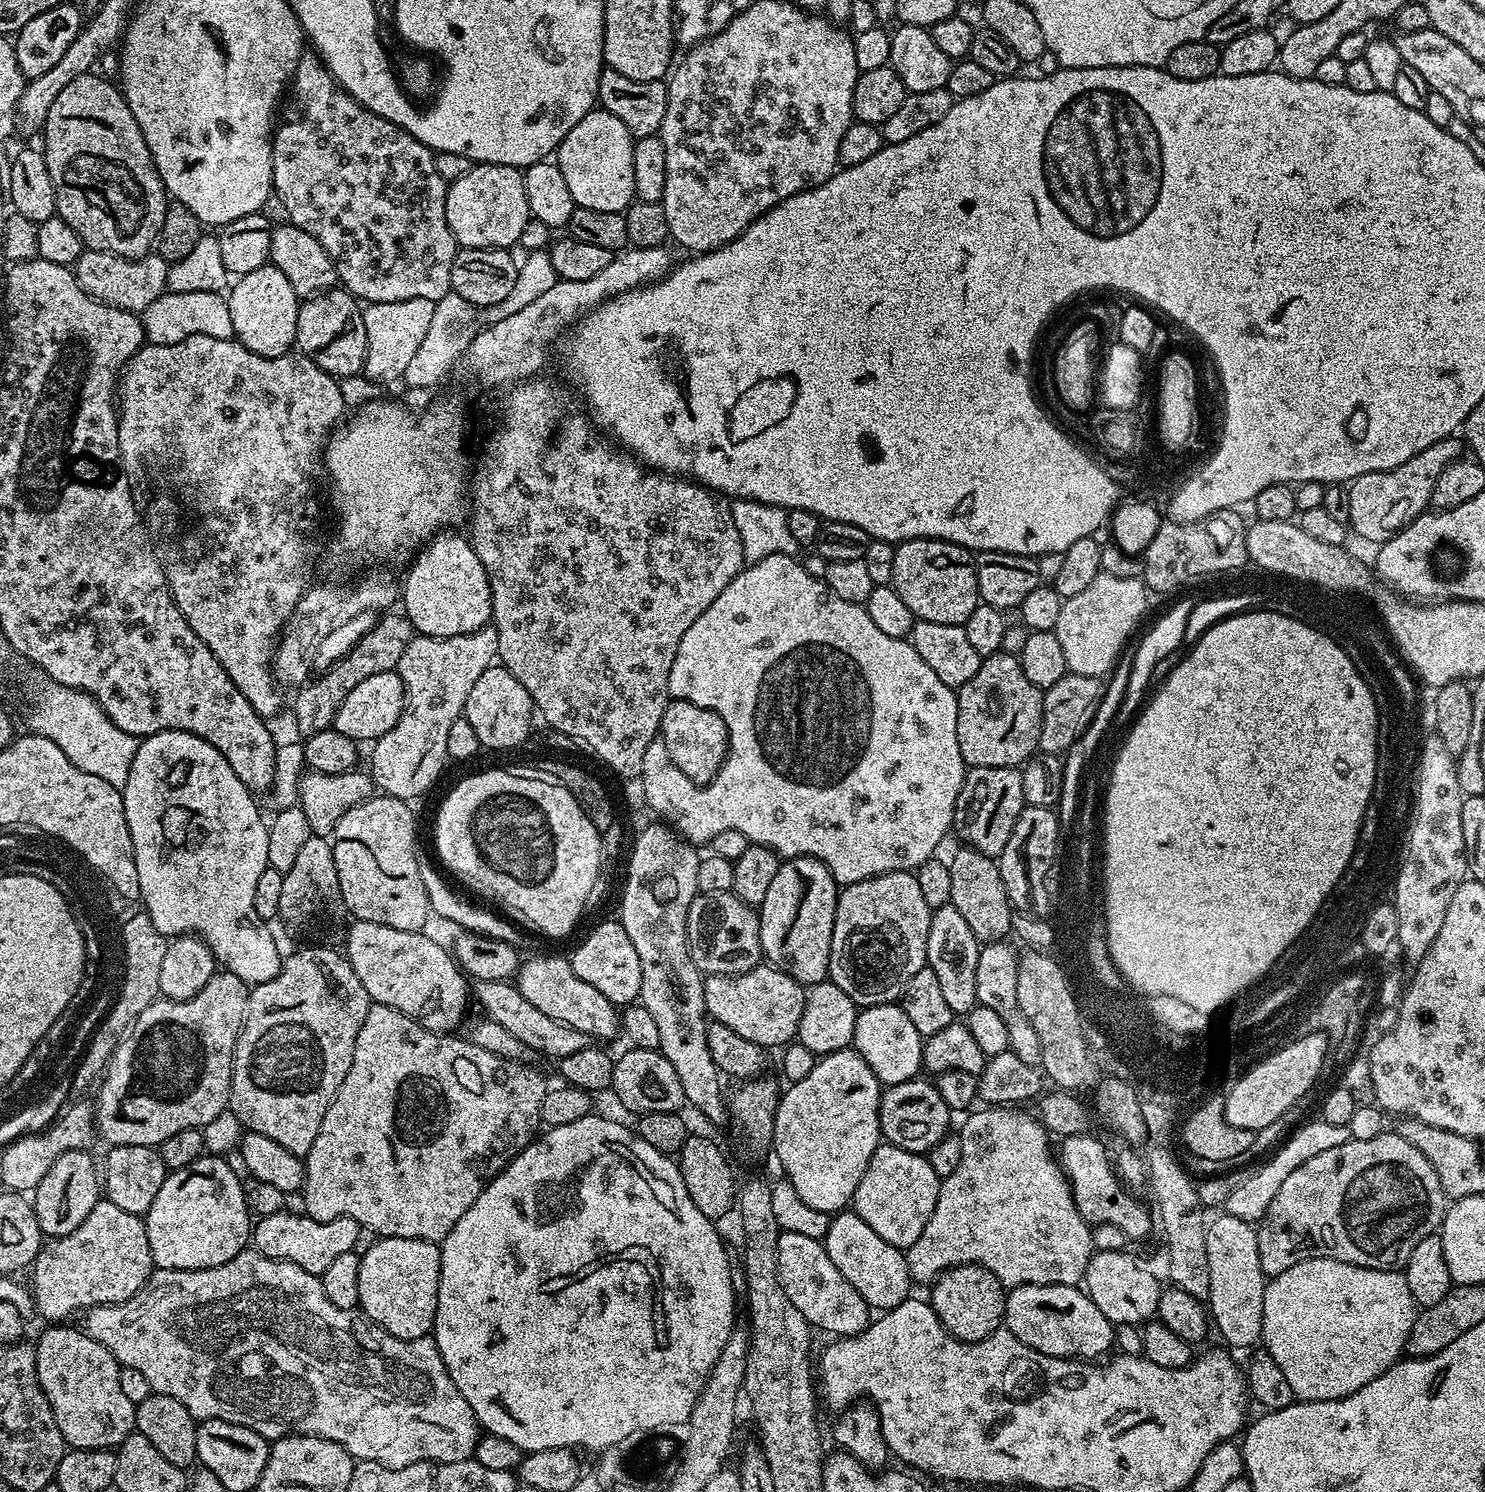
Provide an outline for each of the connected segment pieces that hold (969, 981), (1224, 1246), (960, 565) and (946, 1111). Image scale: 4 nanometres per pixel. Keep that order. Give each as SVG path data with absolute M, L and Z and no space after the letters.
M952 903L933 911L930 934L926 942L927 967L934 970L950 1010L960 1018L967 1017L968 1011L977 1007L978 958L981 947L974 930L970 930L969 924L964 921L962 914L958 914Z
M1221 1213L1205 1227L1209 1294L1206 1302L1213 1324L1223 1340L1246 1348L1263 1335L1262 1310L1267 1281L1258 1256L1257 1229L1244 1219Z
M920 536L917 540L904 540L895 545L894 574L890 587L910 606L912 615L917 620L926 622L946 622L947 624L964 624L970 614L982 602L978 590L978 574L976 573L976 556L961 544L945 540L931 540Z
M917 1078L887 1085L880 1097L880 1128L883 1139L902 1150L910 1150L921 1154L931 1152L934 1146L938 1146L944 1140L944 1137L949 1135L951 1128L948 1127L951 1126L952 1116L954 1116L953 1109L948 1107L948 1104L942 1098L942 1094L936 1089L935 1083L931 1079L924 1079Z

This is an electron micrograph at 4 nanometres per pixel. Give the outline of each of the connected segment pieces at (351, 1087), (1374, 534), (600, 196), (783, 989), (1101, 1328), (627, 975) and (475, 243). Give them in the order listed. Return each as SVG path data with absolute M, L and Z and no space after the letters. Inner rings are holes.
M369 1003L368 1013L366 1014L366 1022L362 1022L362 1030L358 1030L358 1042L354 1042L354 1062L350 1062L350 1070L346 1070L346 1078L342 1078L342 1086L338 1086L338 1090L334 1094L334 1098L330 1102L330 1106L326 1110L326 1114L322 1118L322 1126L318 1126L318 1138L314 1138L314 1146L310 1146L307 1157L304 1160L304 1186L302 1189L302 1197L304 1196L303 1211L307 1215L312 1216L318 1222L330 1222L334 1218L354 1218L354 1222L358 1222L361 1228L369 1228L376 1232L377 1237L393 1236L394 1238L414 1238L415 1240L431 1240L433 1242L442 1242L450 1234L450 1230L454 1230L454 1226L458 1222L458 1218L462 1218L462 1214L466 1214L466 1210L470 1210L470 1206L474 1206L474 1202L478 1198L478 1194L482 1194L482 1190L490 1181L503 1170L508 1163L521 1152L522 1149L528 1147L537 1135L536 1127L541 1127L540 1111L544 1102L544 1096L548 1092L549 1081L544 1081L544 1076L539 1072L539 1067L522 1064L516 1060L510 1060L506 1057L499 1057L490 1050L480 1049L479 1046L472 1044L468 1038L459 1040L456 1034L441 1034L432 1032L428 1028L421 1026L419 1021L413 1020L404 1013L400 1013L390 1006Z
M1456 438L1439 440L1434 446L1426 446L1422 454L1414 454L1410 462L1402 462L1402 466L1394 466L1394 470L1382 470L1362 474L1358 479L1347 485L1350 498L1350 518L1347 527L1356 532L1364 540L1369 540L1372 546L1379 546L1384 541L1416 520L1432 503L1434 482L1438 474L1450 466L1452 460L1461 459L1461 441Z
M593 110L562 138L559 148L554 153L554 162L562 170L563 176L574 198L576 207L586 210L610 210L624 212L628 205L633 203L636 191L634 190L634 138L626 126L622 126L619 118L603 110Z
M767 962L737 976L704 976L705 1013L715 1023L730 1026L734 1034L742 1034L742 1038L765 1050L783 1049L797 1039L805 999L805 985Z
M1023 1284L1007 1289L1003 1327L1014 1334L1018 1342L1063 1360L1096 1362L1113 1351L1113 1324L1108 1321L1106 1314L1102 1314L1102 1310L1098 1310L1098 1306L1094 1306L1083 1287L1074 1284Z
M615 919L600 924L580 945L576 953L570 956L574 974L582 982L590 982L594 990L602 990L606 998L617 1006L628 1006L639 997L642 986L642 966L638 962L638 950L626 934L626 930Z
M476 164L448 185L446 222L450 222L450 230L461 248L511 249L519 245L522 229L529 219L521 169L505 164Z

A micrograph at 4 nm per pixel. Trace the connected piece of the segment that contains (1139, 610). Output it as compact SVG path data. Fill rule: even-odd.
M1101 572L1082 594L1074 594L1074 598L1064 601L1062 614L1058 617L1056 637L1062 642L1062 654L1066 654L1066 666L1069 672L1074 674L1086 674L1087 676L1107 677L1120 659L1120 654L1129 643L1132 631L1140 624L1144 611L1148 608L1149 589L1143 579L1140 578L1114 578L1114 574Z

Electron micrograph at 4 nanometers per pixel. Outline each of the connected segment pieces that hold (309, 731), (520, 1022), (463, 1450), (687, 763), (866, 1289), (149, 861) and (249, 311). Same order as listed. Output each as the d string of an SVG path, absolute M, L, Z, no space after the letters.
M381 615L376 625L346 655L325 667L320 677L309 679L297 691L301 692L292 704L292 716L296 719L296 728L301 732L301 737L307 738L333 727L338 706L342 706L346 694L350 694L350 690L354 690L358 682L366 682L366 678L371 678L374 674L393 671L402 658L402 650L412 640L413 635L414 629L407 616Z
M477 980L474 984L474 1000L484 1007L482 1012L485 1017L498 1022L503 1029L514 1034L514 1037L530 1046L541 1057L549 1056L552 1062L559 1062L566 1058L566 1054L575 1054L577 1050L590 1047L590 1037L582 1034L582 1030L574 1030L574 1026L566 1026L566 1022L550 1018L550 1014L542 1014L538 1006L522 996L515 983L506 980Z
M245 1250L240 1252L234 1258L230 1258L230 1262L222 1262L222 1266L214 1266L213 1268L203 1268L202 1270L174 1270L173 1268L156 1268L152 1276L144 1283L144 1289L132 1296L126 1302L121 1304L99 1304L97 1308L87 1309L83 1327L86 1329L88 1336L94 1338L94 1342L102 1342L102 1346L106 1346L106 1350L110 1350L110 1354L117 1362L126 1368L133 1368L140 1371L146 1378L146 1382L150 1382L153 1393L166 1394L170 1398L174 1398L178 1402L182 1402L182 1406L186 1406L186 1410L190 1410L193 1418L199 1422L201 1420L221 1420L222 1422L234 1422L238 1426L246 1426L250 1430L254 1430L258 1435L264 1437L265 1440L271 1442L280 1440L284 1436L321 1436L330 1442L338 1442L338 1446L342 1446L347 1452L357 1461L369 1460L370 1462L378 1462L387 1468L401 1468L402 1466L410 1466L417 1464L423 1460L431 1460L433 1464L445 1464L446 1462L462 1462L463 1460L473 1459L476 1451L476 1444L482 1435L482 1429L476 1422L474 1410L470 1410L470 1406L466 1402L466 1398L462 1398L462 1394L458 1390L458 1386L454 1386L454 1382L448 1373L446 1362L442 1358L442 1354L438 1350L435 1339L431 1335L423 1336L422 1338L414 1338L413 1340L403 1340L402 1338L394 1338L394 1334L390 1334L386 1329L379 1328L377 1324L373 1324L367 1316L356 1310L342 1310L338 1306L334 1306L334 1302L330 1302L330 1298L326 1298L326 1290L322 1290L322 1282L319 1276L310 1274L306 1270L302 1270L302 1266L294 1266L285 1260L271 1260L266 1258L262 1253L255 1250Z
M669 699L660 723L659 739L664 741L663 752L670 757L670 762L695 782L697 791L707 790L707 784L716 777L718 770L722 770L722 766L726 766L726 758L730 754L728 727L722 714L685 700Z
M843 1210L832 1216L832 1225L822 1241L830 1262L842 1270L842 1278L862 1294L869 1309L887 1310L897 1308L903 1300L909 1299L914 1281L908 1269L908 1257L901 1249L890 1246L881 1236L862 1220L858 1213Z
M165 730L156 732L153 736L143 737L137 743L134 762L130 766L130 774L126 778L126 786L122 789L124 797L124 809L126 810L126 826L130 826L130 842L134 846L134 866L138 866L138 886L140 887L140 900L143 911L148 913L148 917L154 922L156 929L166 938L177 936L187 936L195 934L200 939L205 940L210 946L210 950L215 954L217 961L227 971L233 972L238 978L242 978L245 984L255 986L262 982L270 982L274 974L278 974L282 963L282 951L276 945L276 940L272 937L269 925L254 910L254 890L258 886L258 878L262 875L262 870L268 866L268 824L266 816L260 813L260 808L256 805L257 797L234 774L234 770L226 762L226 758L210 742L198 738L189 732L177 732L175 730Z
M269 262L250 274L239 277L236 285L227 293L226 299L233 323L233 337L254 354L266 358L289 355L296 342L296 323L301 301L294 294L294 286L286 274Z

